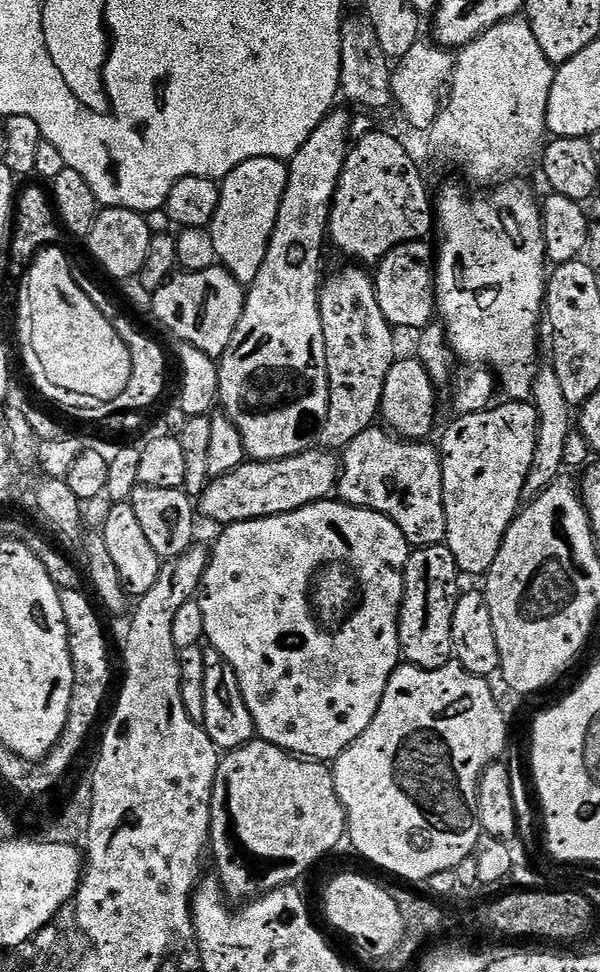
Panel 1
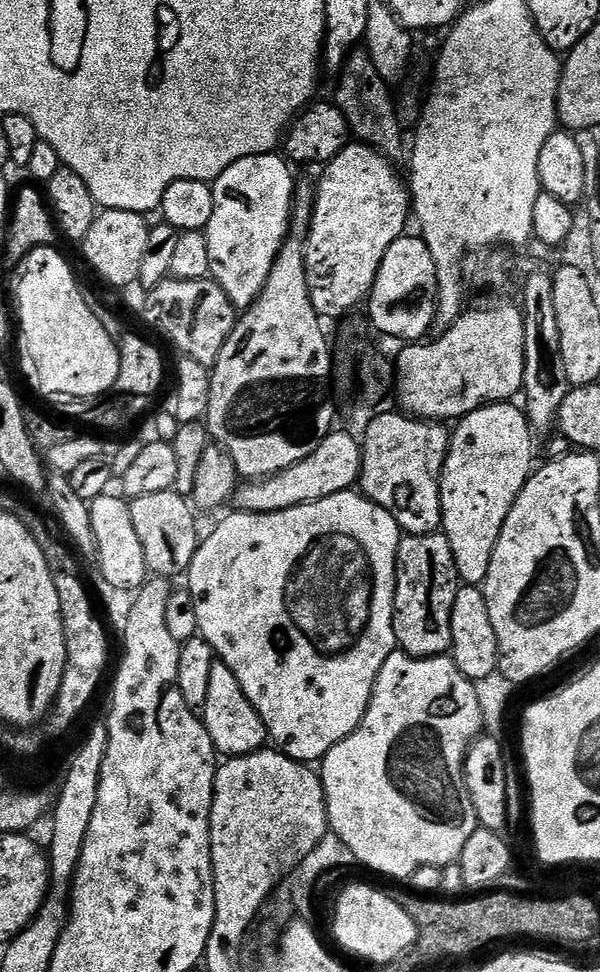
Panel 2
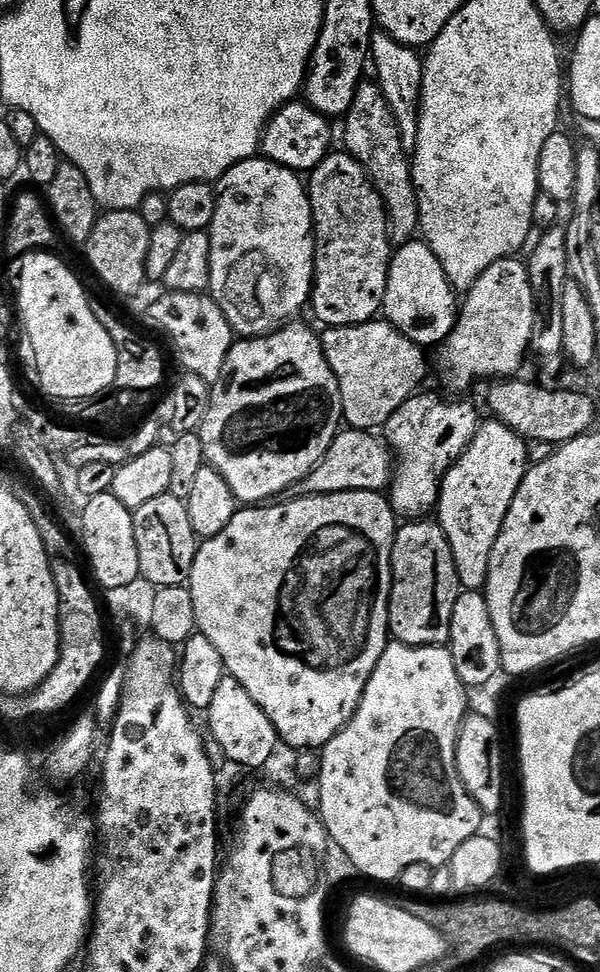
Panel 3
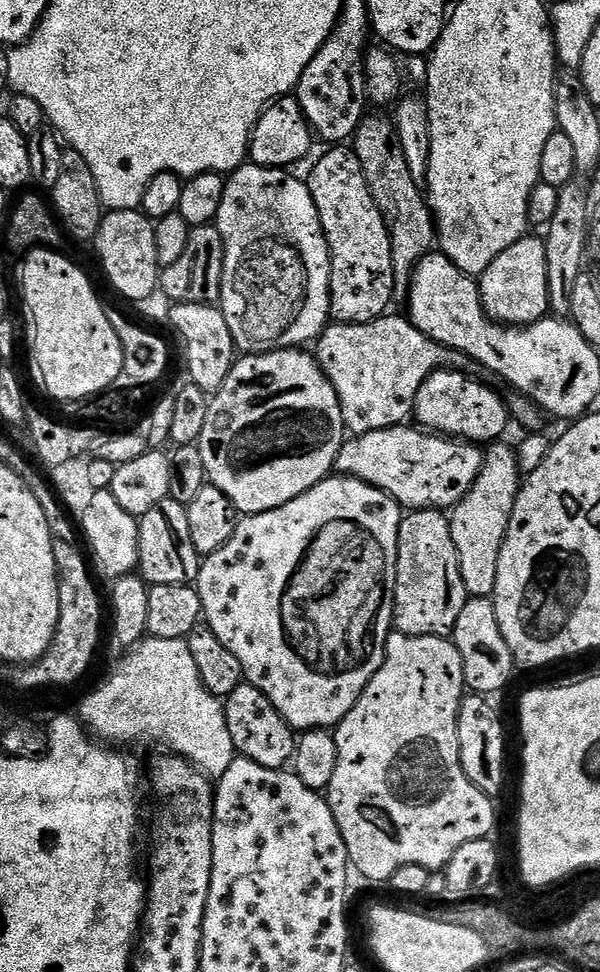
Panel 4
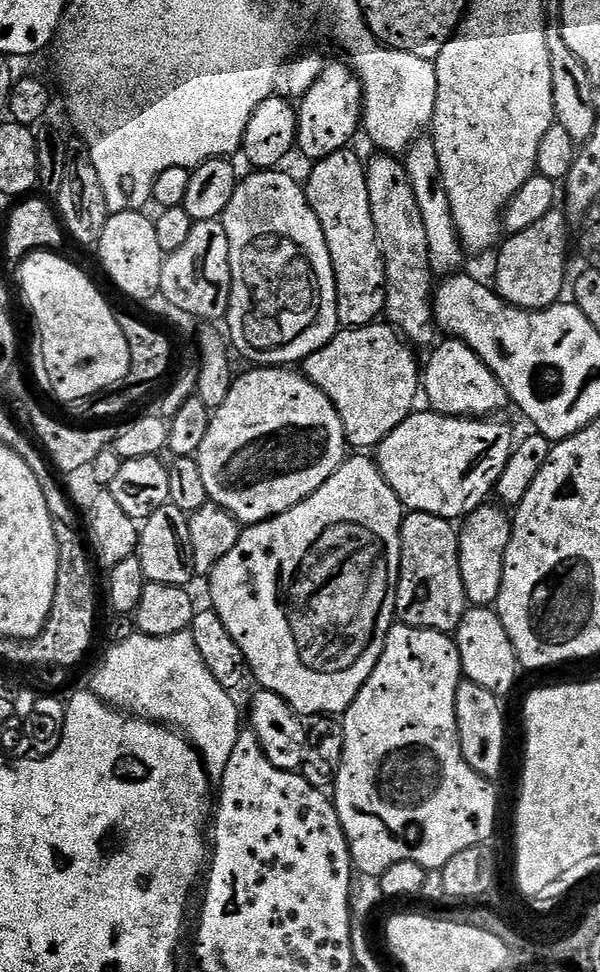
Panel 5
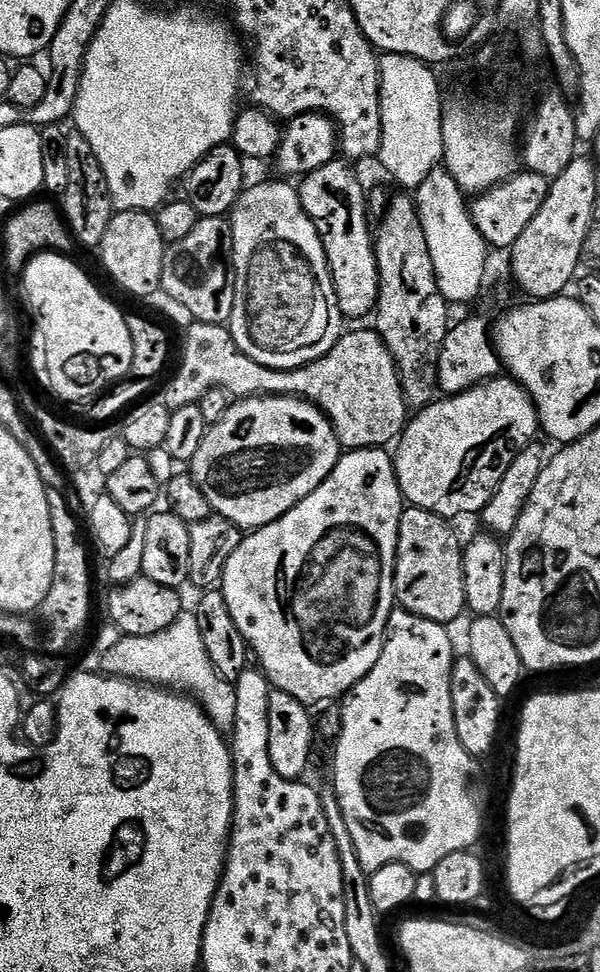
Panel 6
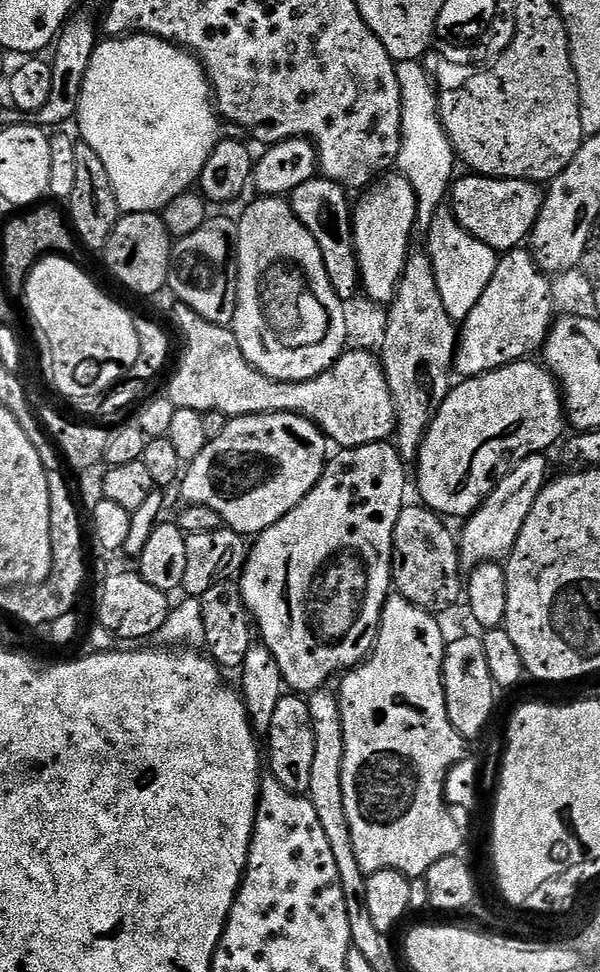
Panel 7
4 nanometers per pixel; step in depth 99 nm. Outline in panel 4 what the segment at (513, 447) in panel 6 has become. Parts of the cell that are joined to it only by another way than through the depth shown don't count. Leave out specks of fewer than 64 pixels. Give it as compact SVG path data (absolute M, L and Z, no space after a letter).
M416 426L408 427L383 428L345 439L335 471L382 490L404 510L455 508L476 481L484 452L471 442L445 438Z

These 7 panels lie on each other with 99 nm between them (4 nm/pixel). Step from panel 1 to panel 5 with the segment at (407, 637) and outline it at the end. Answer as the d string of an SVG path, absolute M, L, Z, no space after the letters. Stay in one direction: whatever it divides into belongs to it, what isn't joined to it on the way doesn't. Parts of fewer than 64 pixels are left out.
M408 512L400 527L400 577L396 583L395 619L406 626L452 634L468 607L460 573L460 537L453 521L425 512Z

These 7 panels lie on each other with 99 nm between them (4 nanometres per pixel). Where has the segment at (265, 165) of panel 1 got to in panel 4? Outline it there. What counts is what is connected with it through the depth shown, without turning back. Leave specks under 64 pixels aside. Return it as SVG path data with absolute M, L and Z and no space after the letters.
M251 162L241 164L235 172L227 177L222 194L222 206L218 206L218 214L214 221L214 226L220 231L220 237L224 243L224 269L222 270L218 307L226 318L235 347L244 354L277 352L283 348L300 348L301 346L311 345L319 340L321 332L330 323L328 287L330 286L332 258L328 254L328 243L324 237L324 231L318 218L318 210L314 206L314 198L310 194L308 185L303 179L299 180L298 177L291 176L290 173L292 172L284 168L263 168Z

